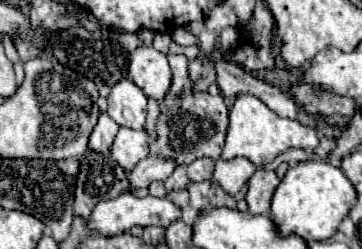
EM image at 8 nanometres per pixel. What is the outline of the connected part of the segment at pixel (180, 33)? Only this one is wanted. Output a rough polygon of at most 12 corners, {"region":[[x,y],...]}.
{"region":[[184,28],[172,32],[172,42],[178,46],[196,44],[196,36],[192,36]]}

